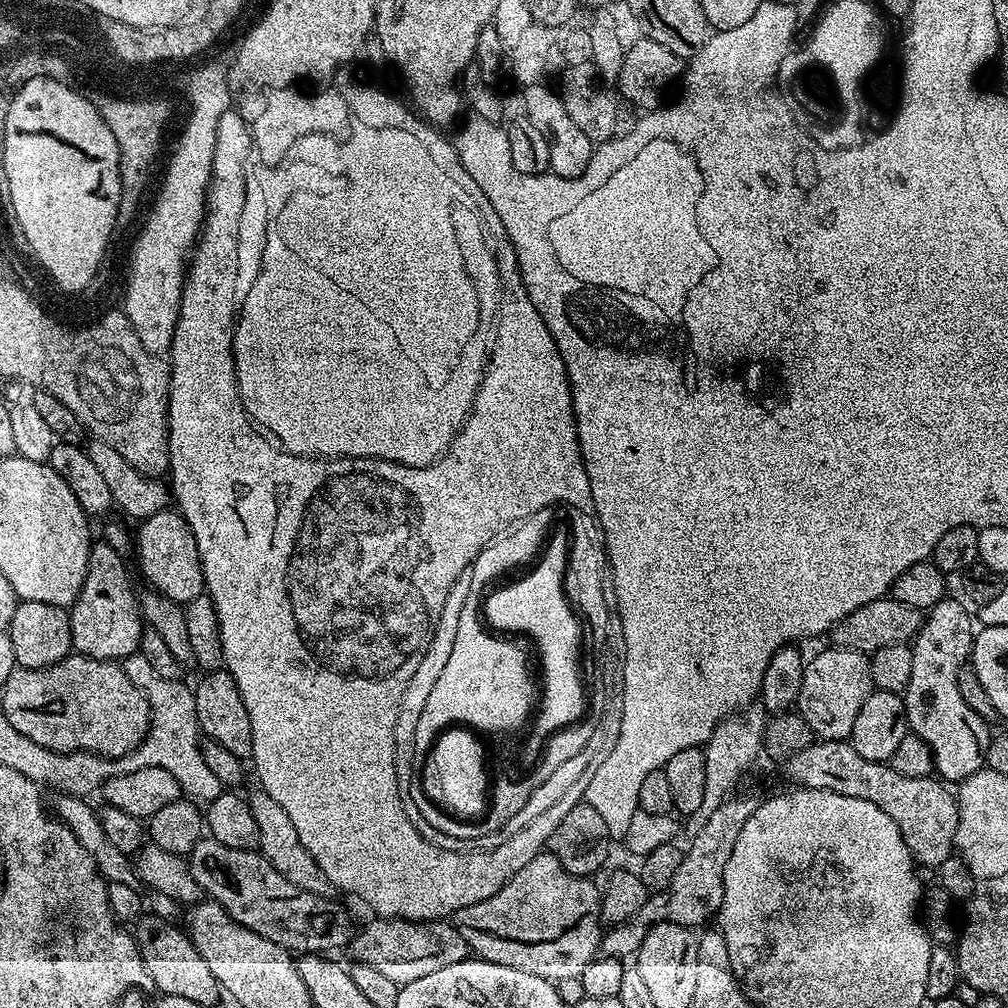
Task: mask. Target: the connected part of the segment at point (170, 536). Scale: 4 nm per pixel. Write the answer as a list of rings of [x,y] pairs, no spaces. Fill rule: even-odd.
[[[158,510],[153,516],[143,517],[139,524],[140,529],[134,532],[134,553],[140,563],[140,572],[144,575],[144,584],[180,605],[205,595],[204,571],[198,546],[190,526],[179,511]]]

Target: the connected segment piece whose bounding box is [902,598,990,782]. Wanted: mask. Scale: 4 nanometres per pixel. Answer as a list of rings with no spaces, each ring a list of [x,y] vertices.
[[[945,598],[926,612],[920,632],[910,644],[914,654],[914,671],[910,673],[910,686],[906,686],[902,694],[908,727],[926,742],[926,746],[930,746],[935,775],[944,782],[965,780],[985,767],[990,739],[989,721],[966,706],[966,698],[962,698],[958,690],[958,674],[952,664],[952,640],[968,642],[974,636],[973,613],[968,613],[969,605],[960,600]]]

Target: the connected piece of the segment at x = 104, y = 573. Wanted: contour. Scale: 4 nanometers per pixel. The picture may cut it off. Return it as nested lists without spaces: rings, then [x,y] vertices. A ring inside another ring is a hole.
[[[97,542],[88,553],[88,569],[76,603],[71,605],[72,647],[81,656],[99,660],[123,661],[140,646],[142,619],[137,589],[132,589],[125,557],[110,545]]]

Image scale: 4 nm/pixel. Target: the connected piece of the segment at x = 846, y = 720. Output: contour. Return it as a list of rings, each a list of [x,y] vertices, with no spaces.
[[[831,646],[804,665],[798,714],[820,740],[848,740],[854,730],[854,718],[862,702],[874,691],[870,660],[863,652]]]

